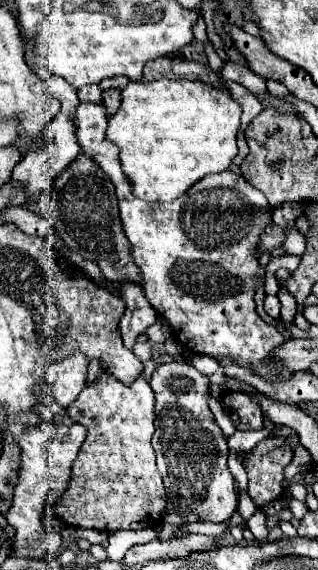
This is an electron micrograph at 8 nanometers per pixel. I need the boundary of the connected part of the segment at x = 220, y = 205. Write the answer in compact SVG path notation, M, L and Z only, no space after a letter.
M80 104L74 114L76 120L76 140L80 144L80 152L84 156L90 156L112 180L118 196L118 208L120 208L120 220L124 226L124 232L132 244L132 256L136 266L144 274L144 294L150 300L152 308L168 320L172 326L174 338L184 344L186 350L192 350L196 354L208 354L208 356L230 356L240 366L262 366L270 358L270 350L280 346L284 342L282 334L266 324L260 314L256 312L256 286L264 278L264 268L258 262L258 236L272 222L272 214L268 210L268 200L260 190L254 186L248 186L240 174L234 174L230 170L220 174L208 174L202 180L198 180L186 194L180 198L162 204L148 204L140 198L132 196L132 186L128 186L128 180L124 178L120 170L120 162L116 158L116 146L112 146L104 138L104 130L108 126L108 114L102 104Z

